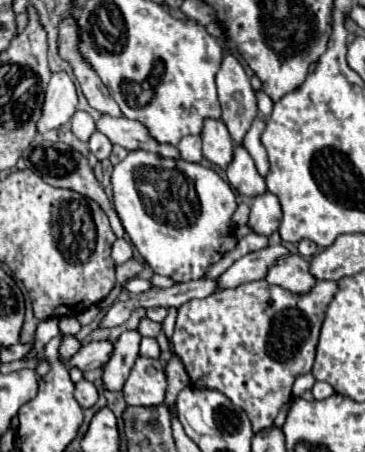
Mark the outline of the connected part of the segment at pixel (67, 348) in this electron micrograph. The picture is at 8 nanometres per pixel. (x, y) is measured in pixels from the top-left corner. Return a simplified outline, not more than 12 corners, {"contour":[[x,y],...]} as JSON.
{"contour":[[65,335],[59,345],[60,361],[77,353],[81,343],[75,335]]}

